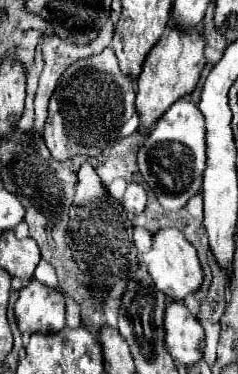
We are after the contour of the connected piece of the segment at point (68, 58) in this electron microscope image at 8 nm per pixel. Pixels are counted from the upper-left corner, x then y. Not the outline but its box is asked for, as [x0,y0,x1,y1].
[33,23,113,135]

